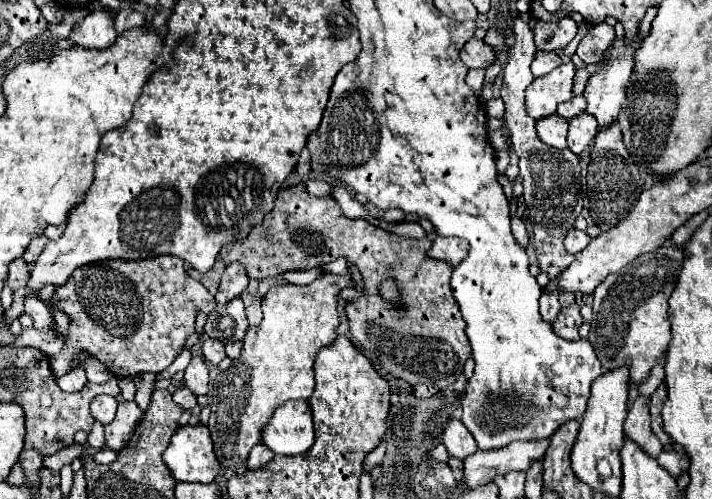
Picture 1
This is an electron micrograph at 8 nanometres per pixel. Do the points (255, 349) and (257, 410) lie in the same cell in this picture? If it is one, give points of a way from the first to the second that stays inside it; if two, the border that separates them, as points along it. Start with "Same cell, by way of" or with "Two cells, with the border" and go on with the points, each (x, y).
Same cell, by way of (276, 391)

